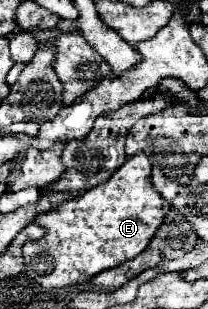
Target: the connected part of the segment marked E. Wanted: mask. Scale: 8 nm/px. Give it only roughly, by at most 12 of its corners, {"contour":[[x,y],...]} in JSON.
{"contour":[[145,153],[37,217],[45,289],[135,259],[165,221]]}

